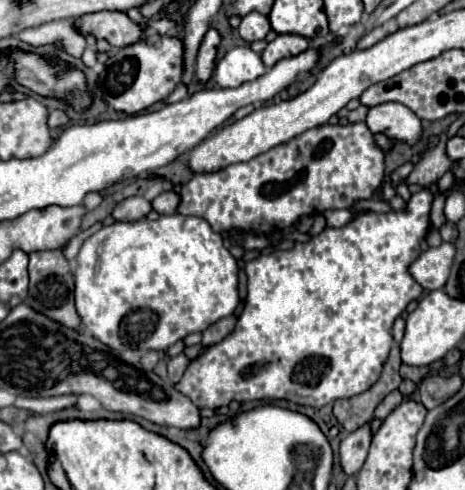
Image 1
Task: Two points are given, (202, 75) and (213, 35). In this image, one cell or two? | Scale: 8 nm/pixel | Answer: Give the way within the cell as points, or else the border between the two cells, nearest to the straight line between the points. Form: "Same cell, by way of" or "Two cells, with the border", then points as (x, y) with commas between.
Same cell, by way of (201, 69)

